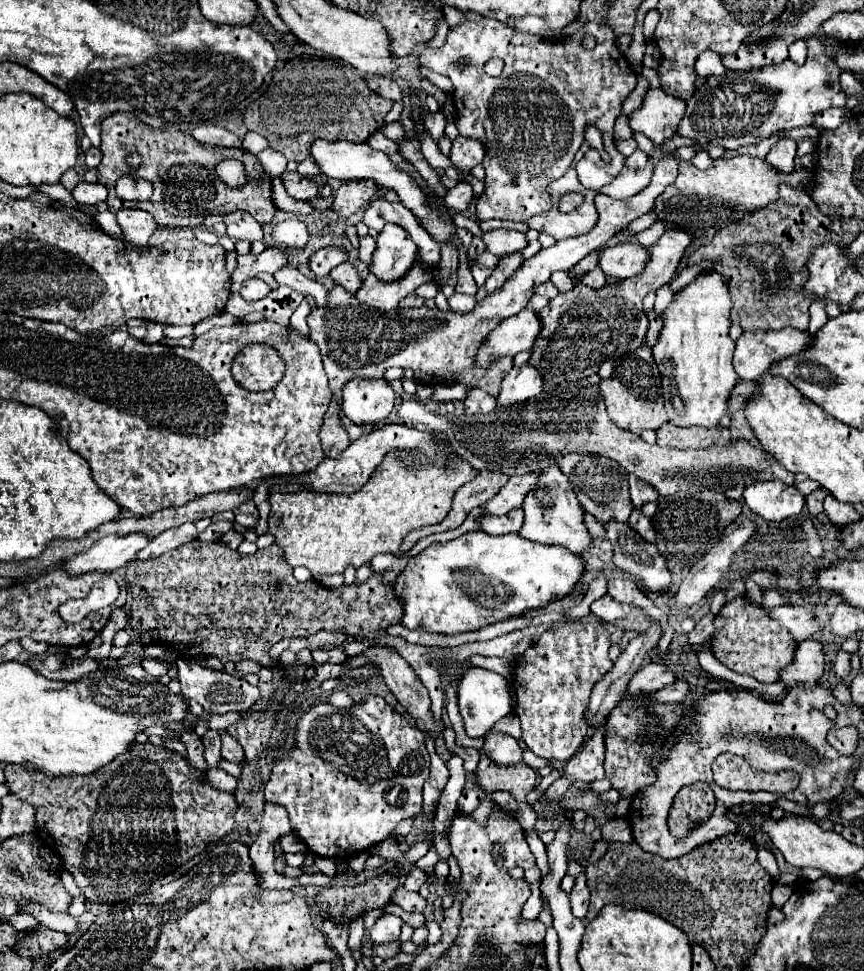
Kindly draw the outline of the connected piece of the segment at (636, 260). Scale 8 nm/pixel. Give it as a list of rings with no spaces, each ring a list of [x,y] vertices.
[[[623,243],[599,253],[597,267],[617,279],[627,279],[639,275],[647,263],[647,249],[635,243]]]

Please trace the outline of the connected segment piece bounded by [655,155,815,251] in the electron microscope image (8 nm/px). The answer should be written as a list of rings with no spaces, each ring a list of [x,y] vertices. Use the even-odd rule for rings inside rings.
[[[741,155],[729,161],[715,159],[715,167],[707,171],[695,169],[689,161],[679,161],[679,163],[681,163],[679,177],[657,199],[655,211],[657,211],[657,219],[665,221],[667,229],[693,231],[693,243],[689,249],[695,249],[695,251],[697,247],[705,245],[719,229],[777,201],[781,183],[791,185],[791,187],[803,185],[803,189],[809,193],[815,187],[815,181],[807,169],[785,175],[773,169],[771,165],[767,165],[763,159],[753,157],[753,155]]]

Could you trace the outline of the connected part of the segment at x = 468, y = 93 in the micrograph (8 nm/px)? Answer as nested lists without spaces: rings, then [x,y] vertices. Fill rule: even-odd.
[[[465,11],[465,21],[449,29],[445,45],[443,45],[441,49],[423,49],[421,55],[419,55],[419,63],[421,63],[421,67],[429,67],[429,69],[433,69],[433,71],[437,71],[437,73],[441,73],[441,75],[447,75],[447,77],[453,81],[455,125],[457,125],[459,133],[461,133],[463,137],[473,137],[473,139],[485,141],[487,155],[485,155],[483,165],[485,165],[487,175],[485,175],[485,191],[483,191],[483,195],[477,199],[477,221],[487,221],[487,219],[527,221],[527,219],[533,217],[533,215],[539,215],[539,213],[549,211],[549,207],[551,207],[551,197],[549,197],[549,193],[545,191],[545,187],[547,187],[551,181],[559,179],[559,177],[571,167],[575,153],[579,151],[579,147],[581,147],[583,141],[585,141],[585,125],[589,125],[589,123],[595,125],[595,127],[601,131],[601,135],[603,135],[604,149],[611,157],[609,163],[609,165],[611,165],[611,177],[616,177],[617,171],[621,171],[621,167],[623,167],[623,155],[617,155],[613,129],[615,119],[621,115],[621,105],[623,105],[623,101],[625,101],[627,95],[635,89],[637,75],[635,75],[635,71],[631,71],[631,67],[627,67],[627,59],[623,57],[621,49],[615,45],[615,35],[613,35],[613,31],[611,31],[607,25],[585,23],[579,33],[573,33],[573,35],[569,35],[569,37],[557,41],[557,39],[547,39],[547,37],[541,37],[541,35],[529,35],[529,33],[517,31],[517,29],[513,29],[513,27],[507,27],[505,23],[501,23],[501,21],[497,21],[497,19],[489,19],[489,17],[481,17],[481,15],[473,13],[473,11]],[[585,33],[589,33],[589,35],[593,35],[593,37],[597,39],[597,47],[595,47],[593,51],[587,51],[587,49],[581,47],[581,37],[583,37]],[[491,57],[501,57],[501,59],[505,61],[503,73],[501,73],[499,77],[489,77],[489,75],[483,71],[483,65],[485,65]],[[461,59],[467,59],[467,65],[465,65],[465,67],[459,67],[459,61],[461,61]]]

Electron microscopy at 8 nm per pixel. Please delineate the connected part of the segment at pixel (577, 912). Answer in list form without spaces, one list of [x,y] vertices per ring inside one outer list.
[[[579,873],[577,881],[575,881],[575,887],[571,891],[571,907],[573,907],[573,915],[583,919],[585,913],[587,913],[587,907],[589,907],[589,887],[587,887],[587,879],[585,879],[585,873]]]

